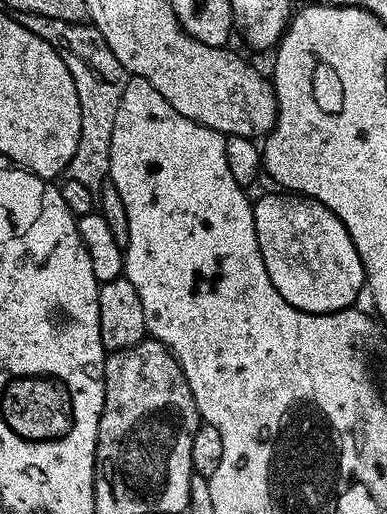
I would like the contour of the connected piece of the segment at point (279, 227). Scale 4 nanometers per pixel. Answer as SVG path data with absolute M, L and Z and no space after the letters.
M274 192L254 202L253 224L260 255L275 289L292 307L313 315L327 315L354 306L367 280L350 231L334 211L317 199Z

